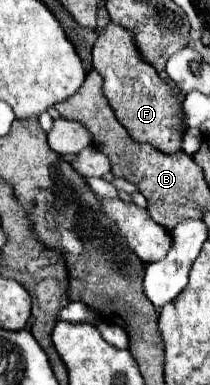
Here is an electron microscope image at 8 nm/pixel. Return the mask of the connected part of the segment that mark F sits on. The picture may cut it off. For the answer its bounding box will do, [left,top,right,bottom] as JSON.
[93,23,183,153]

